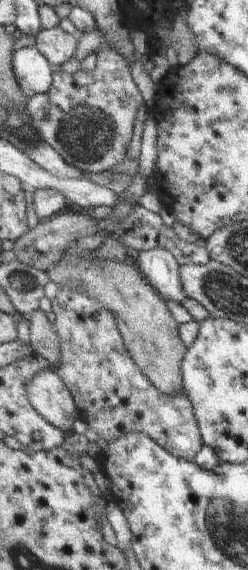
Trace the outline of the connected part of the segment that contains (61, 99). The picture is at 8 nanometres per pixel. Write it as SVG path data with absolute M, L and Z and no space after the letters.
M113 48L99 50L94 72L55 73L52 89L47 94L47 113L41 120L32 122L43 141L79 171L103 173L115 168L127 156L137 112L146 103L125 59Z

